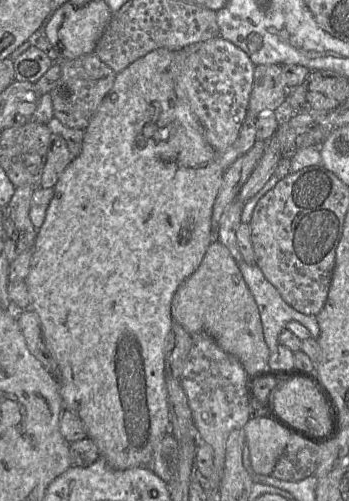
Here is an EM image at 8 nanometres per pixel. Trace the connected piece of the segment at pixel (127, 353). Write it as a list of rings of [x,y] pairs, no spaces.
[[[165,48],[153,50],[116,74],[112,88],[84,131],[80,154],[72,159],[54,186],[54,195],[33,247],[30,271],[24,280],[30,298],[29,309],[37,314],[46,345],[58,365],[56,379],[64,410],[69,410],[80,418],[88,437],[96,444],[100,458],[114,469],[147,466],[155,446],[169,432],[166,363],[169,335],[173,326],[172,298],[179,286],[195,272],[210,243],[216,238],[216,229],[212,227],[212,211],[225,170],[216,161],[216,150],[207,142],[198,119],[189,105],[175,92],[174,52]]]

